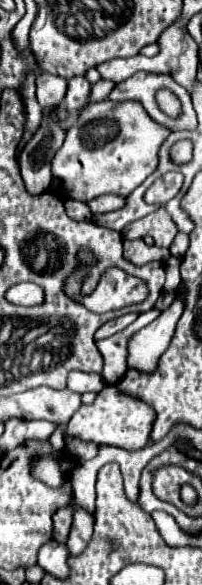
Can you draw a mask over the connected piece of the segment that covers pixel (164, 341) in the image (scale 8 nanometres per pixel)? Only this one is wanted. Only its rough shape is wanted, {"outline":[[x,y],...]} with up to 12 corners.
{"outline":[[177,299],[127,345],[129,369],[151,373],[171,343],[183,301]]}

